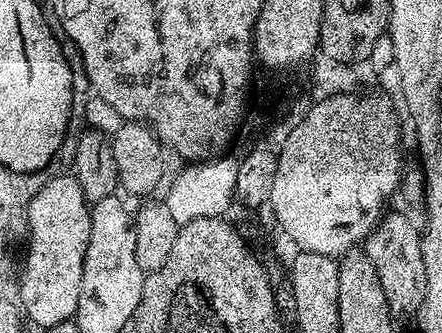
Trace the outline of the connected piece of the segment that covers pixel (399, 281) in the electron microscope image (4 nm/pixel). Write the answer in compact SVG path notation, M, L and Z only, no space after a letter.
M391 212L380 219L365 241L365 254L369 262L373 262L377 278L381 278L381 290L385 290L385 298L392 313L418 313L426 298L425 265L421 256L420 235L420 229L411 225L409 217L402 216L399 212Z

